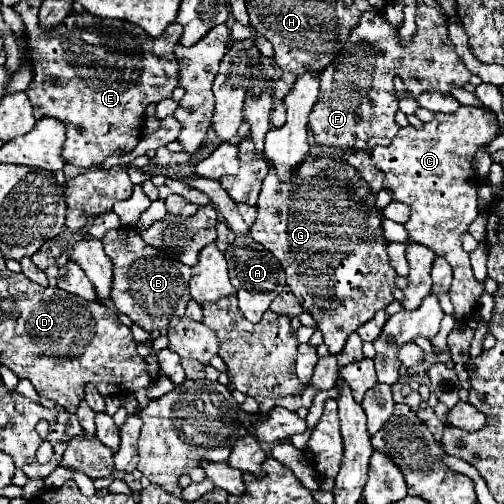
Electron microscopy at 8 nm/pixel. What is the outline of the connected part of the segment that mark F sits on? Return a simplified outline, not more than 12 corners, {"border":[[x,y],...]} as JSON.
{"border":[[418,5],[402,43],[362,13],[322,71],[318,145],[360,151],[400,129],[398,95],[450,95],[472,73],[444,15]]}

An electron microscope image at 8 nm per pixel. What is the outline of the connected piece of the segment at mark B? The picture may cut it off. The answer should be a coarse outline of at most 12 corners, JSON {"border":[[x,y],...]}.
{"border":[[136,227],[102,241],[110,299],[146,331],[184,317],[192,269]]}

